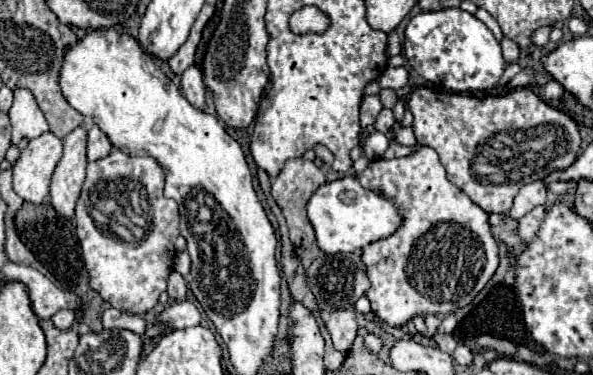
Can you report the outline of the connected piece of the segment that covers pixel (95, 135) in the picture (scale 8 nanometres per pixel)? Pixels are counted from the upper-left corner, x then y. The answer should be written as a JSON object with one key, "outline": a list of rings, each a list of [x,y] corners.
{"outline":[[[93,125],[89,129],[89,137],[87,137],[87,161],[97,161],[97,159],[107,157],[111,153],[111,149],[113,149],[113,145],[107,139],[107,135],[97,125]]]}

